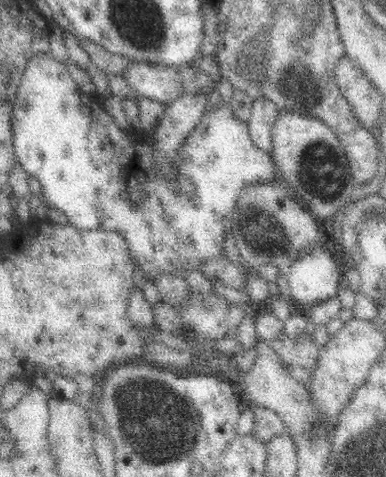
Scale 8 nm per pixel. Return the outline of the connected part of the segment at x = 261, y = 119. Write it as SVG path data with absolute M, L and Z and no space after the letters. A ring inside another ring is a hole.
M258 99L253 102L250 120L247 122L249 137L252 139L254 146L266 153L272 151L271 130L278 115L278 109L272 101Z

